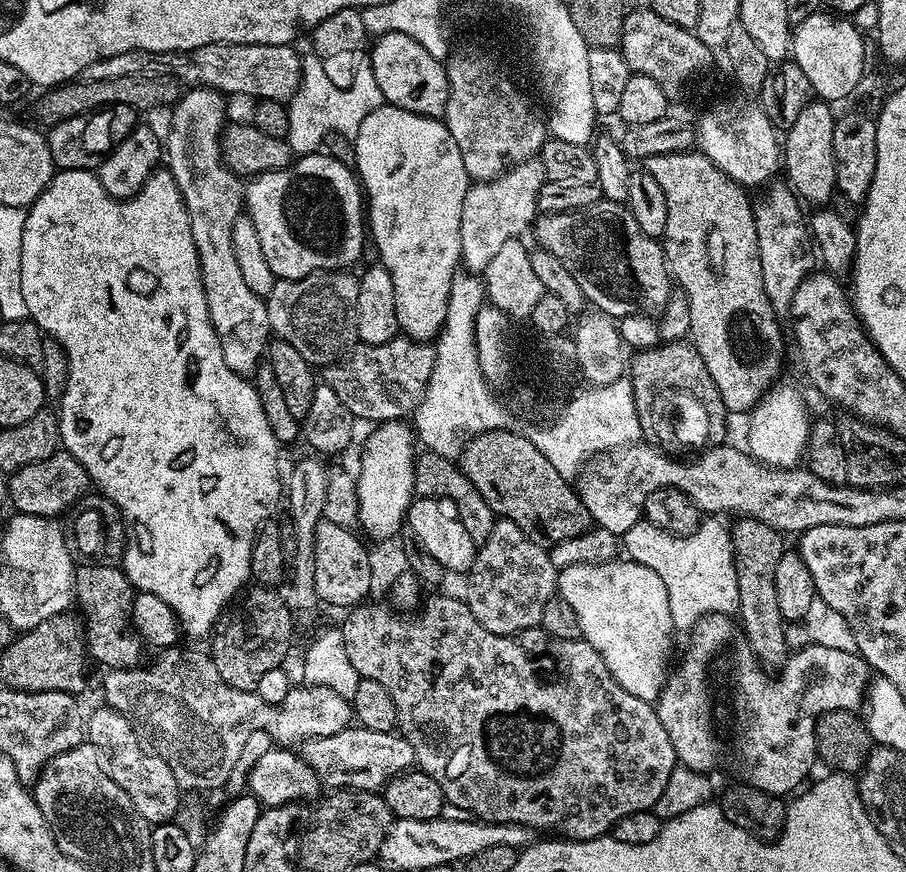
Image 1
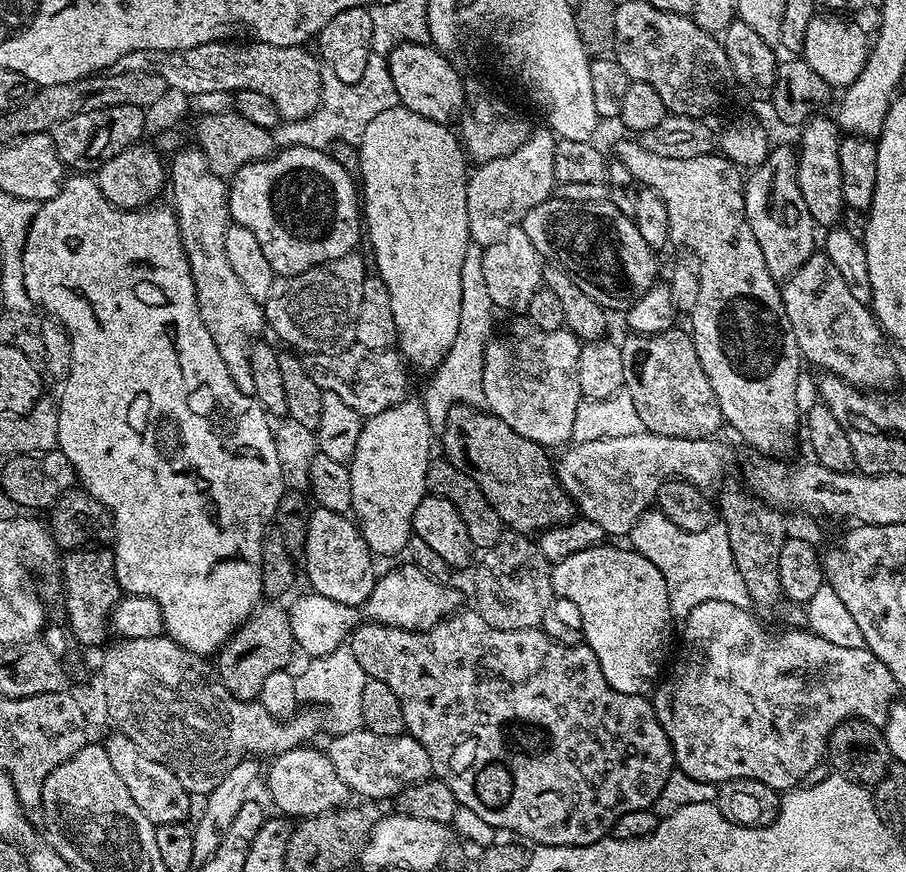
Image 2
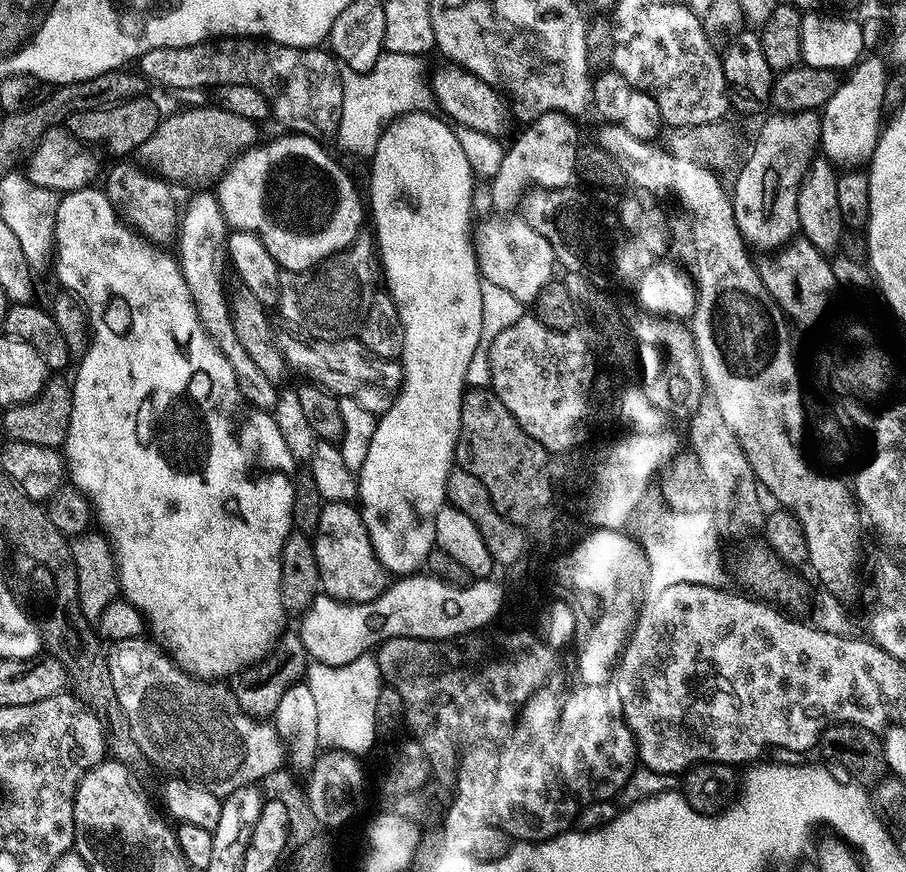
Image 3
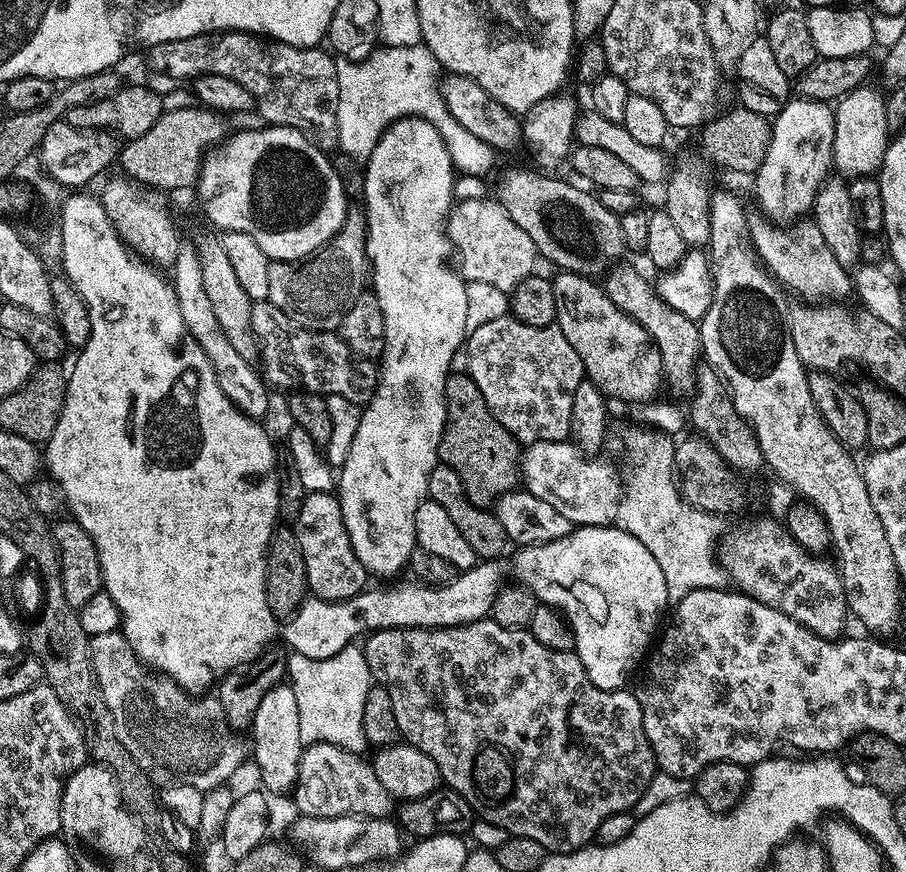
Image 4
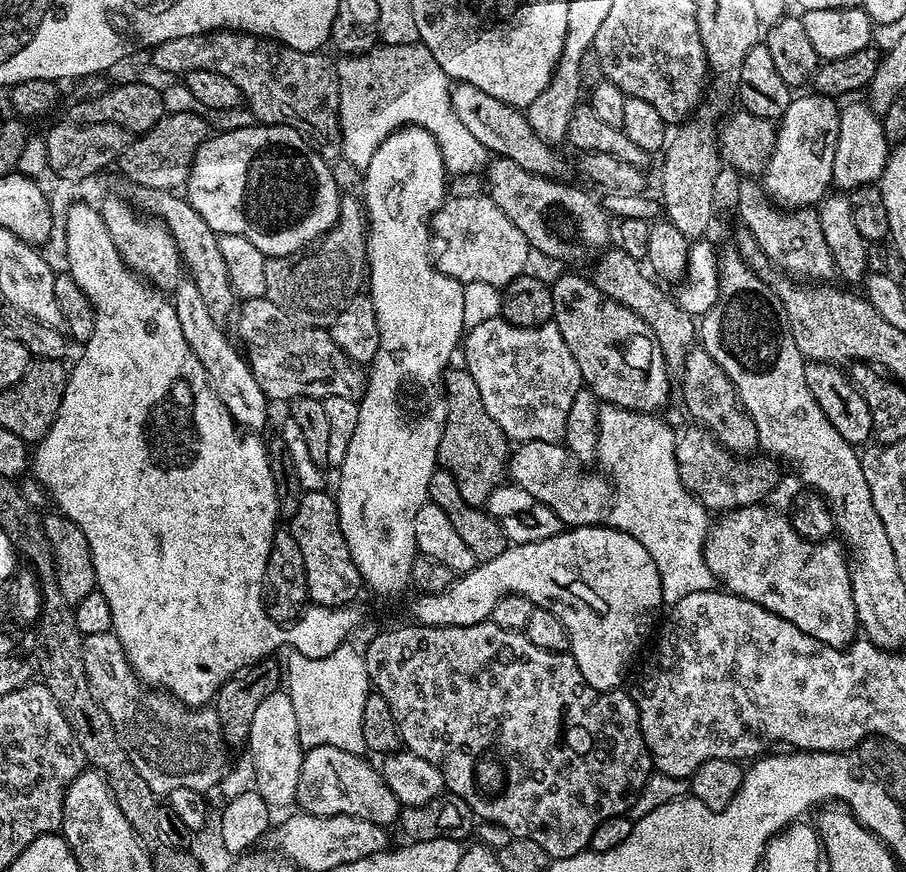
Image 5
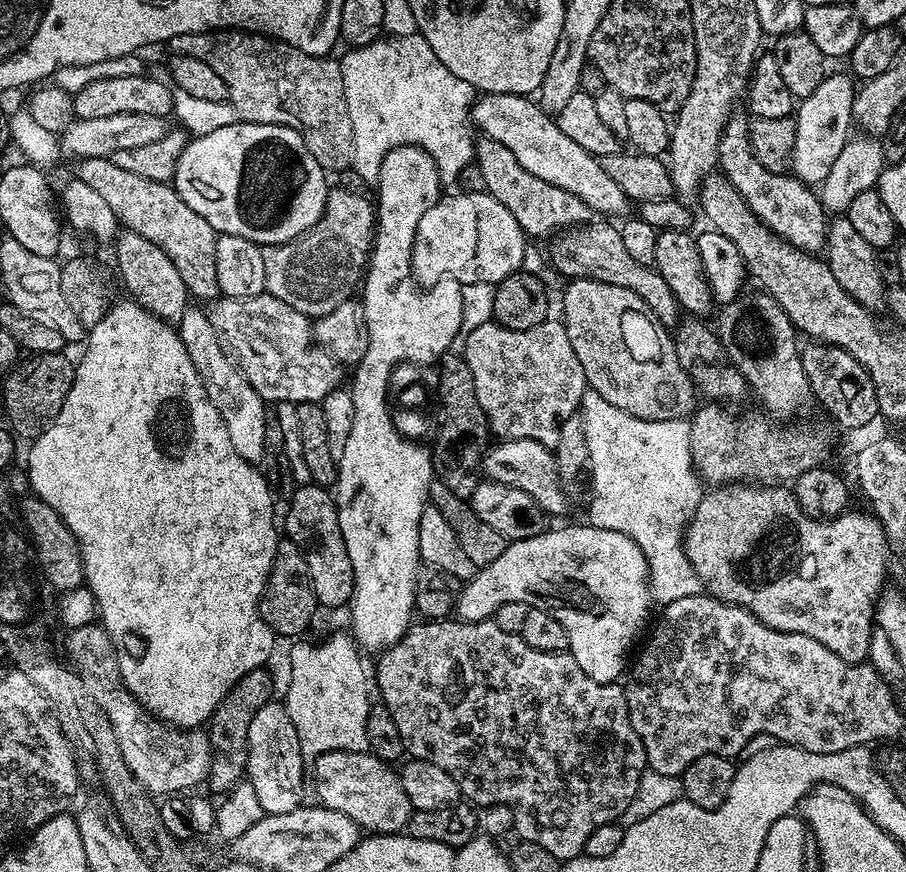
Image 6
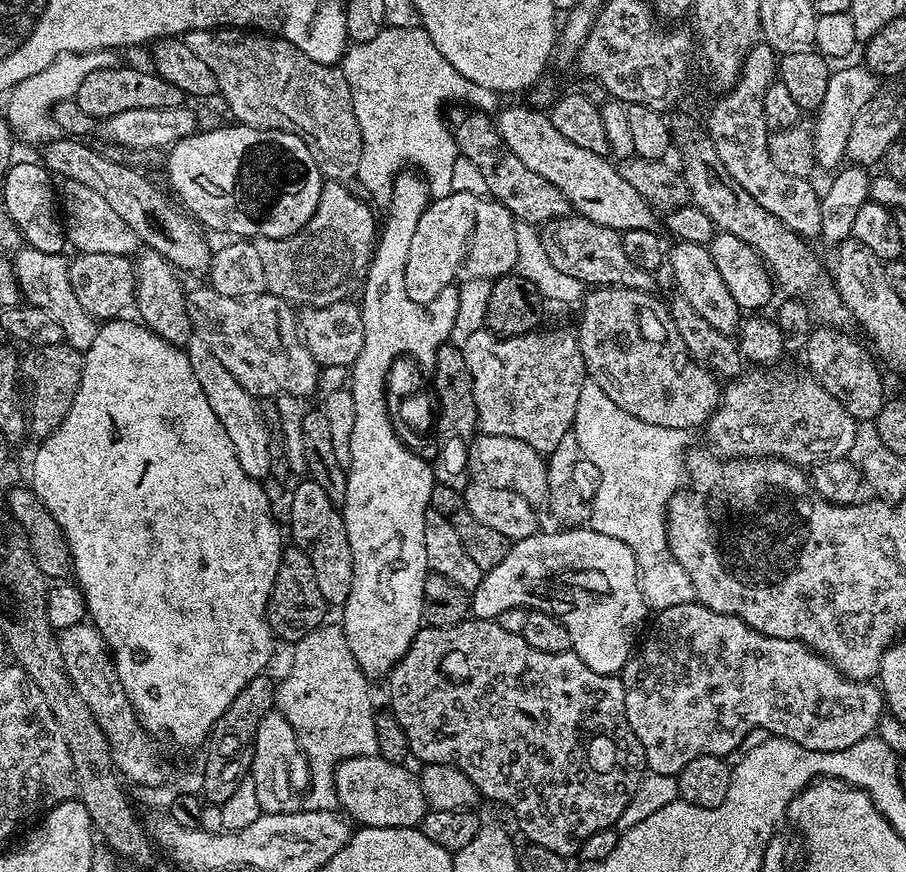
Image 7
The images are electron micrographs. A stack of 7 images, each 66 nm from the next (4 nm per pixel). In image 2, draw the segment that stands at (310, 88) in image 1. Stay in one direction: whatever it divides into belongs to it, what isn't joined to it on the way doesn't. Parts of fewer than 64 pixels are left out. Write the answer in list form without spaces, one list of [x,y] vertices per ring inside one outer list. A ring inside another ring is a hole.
[[[369,53],[366,69],[358,82],[343,85],[342,93],[325,93],[321,105],[306,118],[284,120],[270,130],[276,146],[281,148],[306,148],[327,151],[332,140],[342,140],[352,146],[359,145],[364,136],[366,127],[384,110],[395,108],[399,105],[397,91],[394,90],[393,79],[390,78],[385,57],[376,53]]]

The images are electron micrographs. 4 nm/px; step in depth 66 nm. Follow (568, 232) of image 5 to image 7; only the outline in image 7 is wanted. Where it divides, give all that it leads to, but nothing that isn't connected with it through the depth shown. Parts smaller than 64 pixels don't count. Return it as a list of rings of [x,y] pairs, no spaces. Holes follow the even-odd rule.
[[[488,122],[484,128],[484,136],[457,135],[455,142],[459,155],[470,158],[470,162],[474,162],[478,170],[482,170],[482,178],[486,178],[488,187],[487,195],[497,200],[499,204],[504,204],[506,210],[510,210],[510,214],[517,221],[543,226],[554,218],[569,215],[570,205],[562,190],[558,190],[554,182],[546,182],[542,174],[534,174],[534,170],[526,170],[526,166],[522,166],[522,162],[514,158],[514,154],[500,139],[500,132],[495,123]]]

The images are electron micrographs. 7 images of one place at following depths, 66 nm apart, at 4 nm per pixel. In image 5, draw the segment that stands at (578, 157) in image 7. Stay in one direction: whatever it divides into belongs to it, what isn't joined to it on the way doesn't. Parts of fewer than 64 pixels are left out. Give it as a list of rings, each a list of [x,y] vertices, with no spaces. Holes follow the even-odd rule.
[[[457,83],[451,89],[451,94],[454,112],[461,119],[462,126],[466,126],[466,130],[470,130],[470,134],[474,134],[474,138],[478,138],[478,142],[482,142],[482,146],[488,149],[489,153],[510,158],[518,162],[522,170],[530,170],[539,176],[552,178],[557,175],[555,172],[560,168],[557,149],[532,129],[527,115],[521,109],[486,94],[486,90],[478,90],[478,86],[469,84]]]

